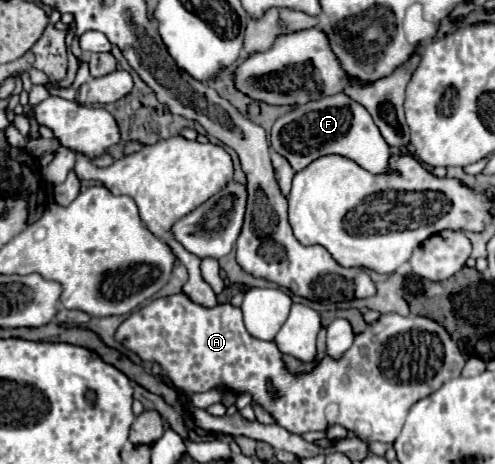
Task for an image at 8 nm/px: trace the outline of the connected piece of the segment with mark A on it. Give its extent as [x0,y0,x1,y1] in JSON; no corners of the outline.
[114,294,466,444]

